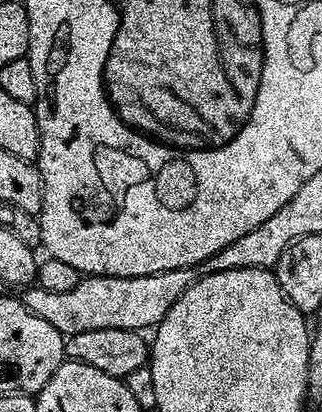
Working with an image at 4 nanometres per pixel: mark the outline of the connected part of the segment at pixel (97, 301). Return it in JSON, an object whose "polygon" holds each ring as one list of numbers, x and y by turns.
{"polygon":[[171,269,163,273,151,273,143,277,115,277,114,275,91,275,82,278,79,285,75,285,75,289,71,289,71,293,50,293,47,289,30,285,20,292,19,298,23,306,31,309,31,313,35,313,35,317,43,317,43,321,47,321,47,325,55,325,55,329,59,329,59,333,63,336,74,335,75,333,87,333,87,329,127,329,128,331,144,332,145,327,148,329,156,328,158,323,163,321,163,317,167,317,167,309,171,309,171,305,175,305,175,301,179,301,181,294,193,284,195,278,194,272,190,269]]}

